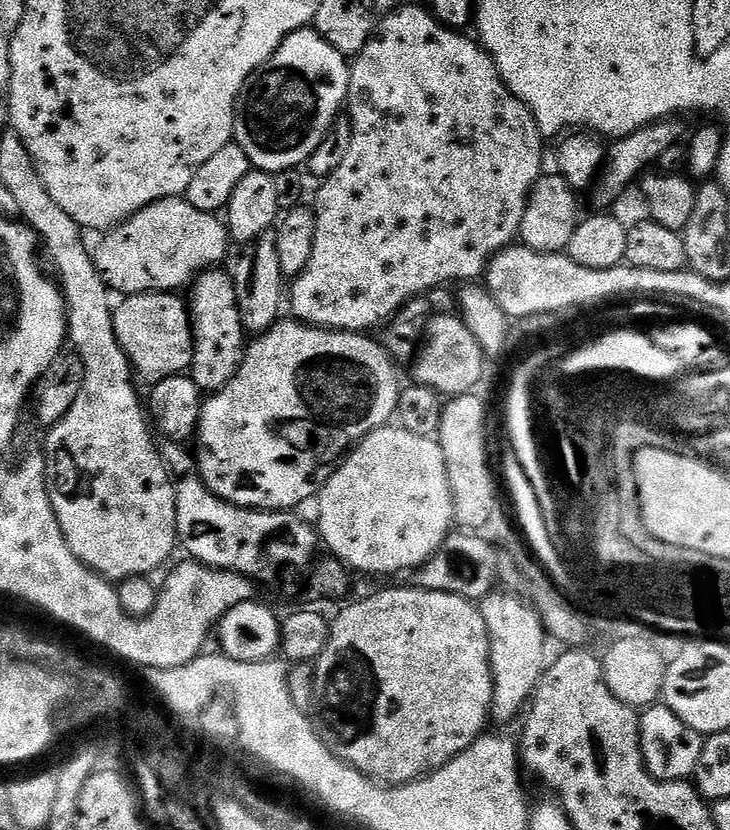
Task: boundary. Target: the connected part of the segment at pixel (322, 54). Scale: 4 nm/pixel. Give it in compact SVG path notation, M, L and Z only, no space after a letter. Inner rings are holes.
M309 26L306 28L299 28L294 34L287 36L282 42L282 46L278 46L278 50L273 56L244 83L244 88L240 92L240 100L236 103L236 135L234 140L235 143L242 146L242 150L246 150L246 154L250 158L253 169L275 174L278 172L291 172L299 169L301 166L307 165L310 154L314 154L314 150L318 150L318 142L322 142L322 138L326 138L330 126L336 120L337 116L341 115L348 98L349 82L349 61L338 50L334 50L334 46L330 46L330 42L326 42L320 37L315 27Z

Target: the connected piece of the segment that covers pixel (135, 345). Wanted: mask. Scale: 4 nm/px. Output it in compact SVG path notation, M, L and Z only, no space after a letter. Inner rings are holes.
M139 292L137 296L124 296L121 304L117 303L112 310L114 334L132 363L132 371L139 379L141 376L148 380L149 385L187 373L192 367L192 355L196 349L192 337L192 318L187 303L178 297L176 292Z

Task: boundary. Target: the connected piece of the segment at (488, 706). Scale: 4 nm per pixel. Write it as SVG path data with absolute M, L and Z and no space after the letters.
M409 586L409 588L384 588L349 608L344 608L331 621L328 641L322 654L314 662L316 665L316 703L320 716L324 719L323 731L333 752L347 764L353 764L359 772L372 777L377 782L389 786L408 784L437 772L444 764L462 754L485 731L484 723L489 723L492 711L492 667L490 666L490 638L486 634L486 622L482 622L479 607L457 592L439 592Z

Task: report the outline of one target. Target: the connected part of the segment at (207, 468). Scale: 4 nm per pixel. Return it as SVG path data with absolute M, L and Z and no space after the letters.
M280 318L269 330L259 333L256 340L247 345L244 361L240 369L230 378L230 382L222 390L211 393L201 403L200 421L196 427L194 437L194 455L196 458L196 471L200 473L202 482L218 498L243 508L259 508L261 512L283 512L285 510L299 509L299 504L304 504L308 499L315 497L324 487L334 471L334 465L351 449L360 443L364 437L383 428L389 423L388 419L396 416L396 407L402 381L396 373L397 361L385 350L379 339L371 340L371 335L363 332L338 332L334 328L317 328L315 324L302 324L295 318Z

